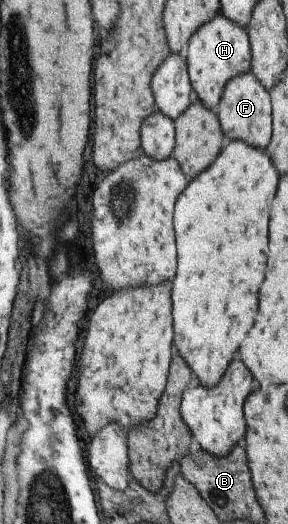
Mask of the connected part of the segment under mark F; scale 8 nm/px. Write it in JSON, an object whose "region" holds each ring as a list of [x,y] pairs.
{"region":[[[250,71],[238,74],[224,84],[214,112],[226,140],[242,140],[258,150],[266,148],[271,136],[271,101],[269,92]]]}

